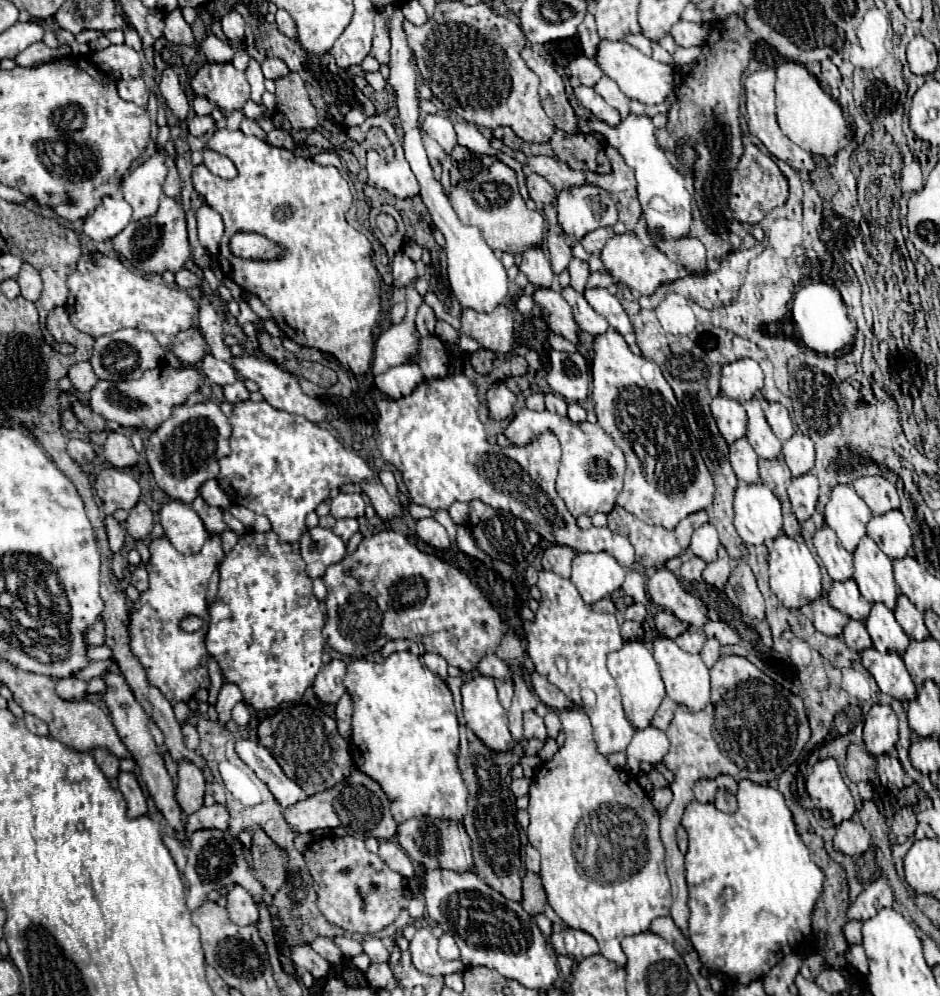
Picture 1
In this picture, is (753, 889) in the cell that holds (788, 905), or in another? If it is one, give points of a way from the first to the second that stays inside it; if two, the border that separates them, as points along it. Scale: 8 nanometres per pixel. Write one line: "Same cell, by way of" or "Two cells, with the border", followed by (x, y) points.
Same cell, by way of (771, 898)

